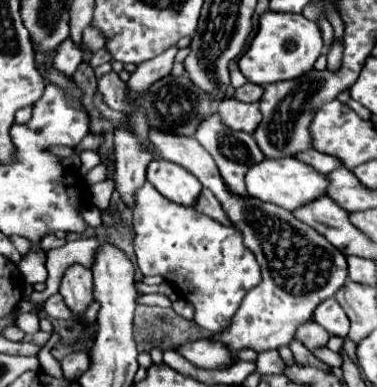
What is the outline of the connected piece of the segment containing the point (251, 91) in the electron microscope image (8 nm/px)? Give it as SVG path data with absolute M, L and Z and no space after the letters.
M245 83L243 87L239 87L235 91L235 99L243 101L243 103L255 103L261 99L261 95L263 95L263 87L253 85L253 83Z

